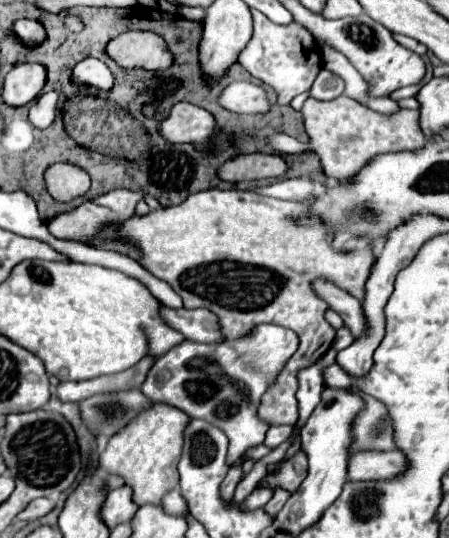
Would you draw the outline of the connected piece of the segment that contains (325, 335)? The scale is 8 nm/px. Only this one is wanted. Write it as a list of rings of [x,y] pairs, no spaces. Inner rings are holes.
[[[204,190],[192,194],[182,204],[158,208],[144,216],[134,214],[122,224],[104,226],[104,230],[100,230],[98,236],[100,240],[128,242],[136,250],[140,250],[138,264],[144,270],[148,270],[152,276],[168,282],[174,288],[174,292],[184,300],[186,308],[208,308],[210,312],[214,312],[218,316],[220,332],[224,334],[224,338],[240,338],[262,322],[280,324],[298,334],[300,346],[294,352],[294,358],[286,362],[278,380],[270,386],[268,392],[264,392],[258,406],[258,418],[270,426],[296,424],[298,420],[298,402],[294,398],[298,390],[296,374],[298,370],[316,362],[318,356],[326,354],[336,334],[336,330],[324,318],[324,310],[328,306],[324,306],[324,302],[320,302],[320,298],[312,294],[310,286],[312,278],[328,278],[330,282],[338,282],[338,286],[344,286],[356,298],[362,298],[364,282],[374,262],[372,248],[348,254],[332,250],[328,244],[330,236],[328,226],[320,226],[316,218],[308,218],[308,208],[304,204],[276,200],[248,190]]]

